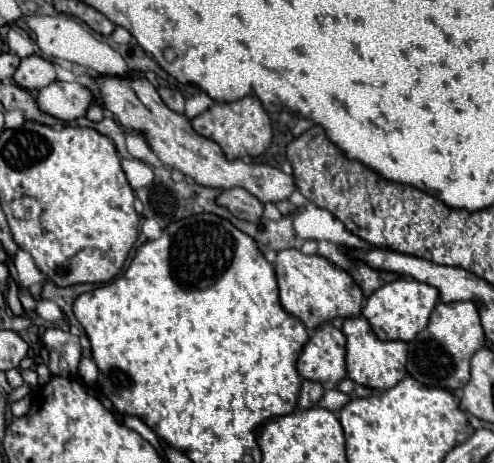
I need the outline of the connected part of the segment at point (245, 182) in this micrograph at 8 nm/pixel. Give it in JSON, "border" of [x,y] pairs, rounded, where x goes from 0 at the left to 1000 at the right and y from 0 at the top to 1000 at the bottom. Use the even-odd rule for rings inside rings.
{"border":[[[204,164],[192,177],[200,181],[200,190],[213,207],[213,233],[221,242],[229,242],[237,263],[249,268],[253,276],[281,281],[298,298],[302,315],[310,320],[310,328],[334,359],[370,371],[379,384],[391,384],[407,402],[427,402],[427,406],[447,406],[447,410],[488,402],[488,406],[504,410],[508,419],[516,419],[532,441],[540,441],[540,436],[557,441],[557,436],[581,432],[593,419],[593,410],[597,410],[593,380],[569,371],[565,363],[540,359],[540,354],[496,354],[484,341],[460,346],[439,307],[399,289],[387,276],[387,259],[379,251],[358,246],[338,233],[330,225],[330,216],[322,212],[318,194],[294,168]]]}

